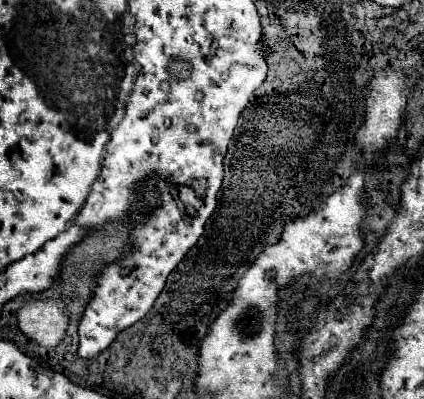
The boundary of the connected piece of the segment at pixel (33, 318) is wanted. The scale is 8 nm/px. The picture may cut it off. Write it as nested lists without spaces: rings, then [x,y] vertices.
[[[50,301],[24,305],[18,311],[18,327],[36,343],[44,347],[56,347],[64,339],[68,327],[66,303]]]

